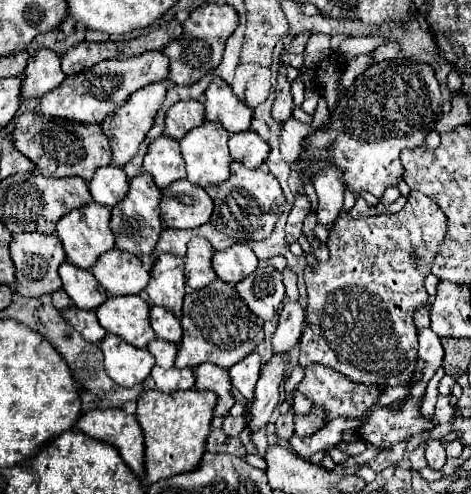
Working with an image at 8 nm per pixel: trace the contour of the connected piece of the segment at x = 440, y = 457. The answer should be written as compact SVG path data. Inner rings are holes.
M431 440L427 444L427 464L433 470L439 470L445 464L447 456L445 456L445 444L443 440Z

